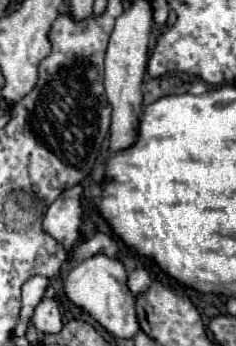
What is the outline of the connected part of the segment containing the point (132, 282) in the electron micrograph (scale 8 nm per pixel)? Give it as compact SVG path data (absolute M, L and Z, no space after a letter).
M134 269L134 271L128 275L128 289L132 291L134 297L146 293L148 287L150 287L150 283L152 283L152 279L150 279L150 275L146 273L146 269Z

